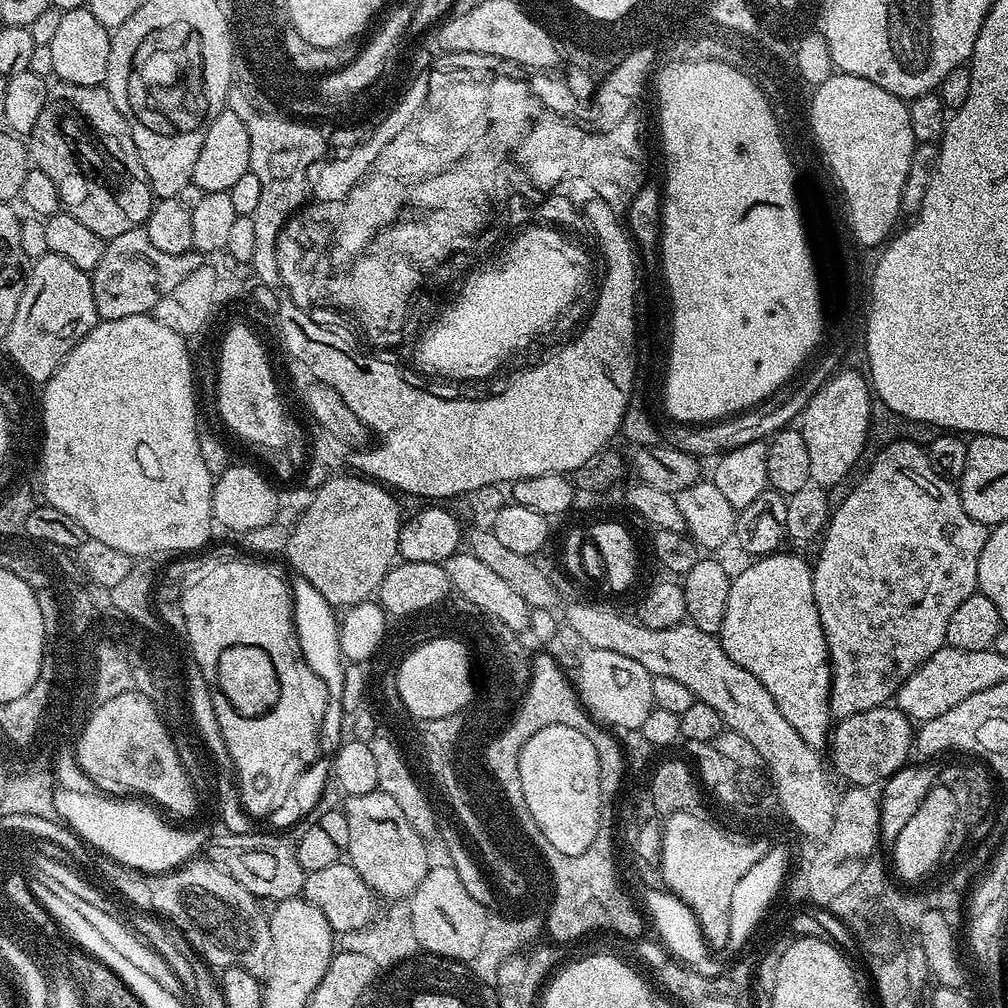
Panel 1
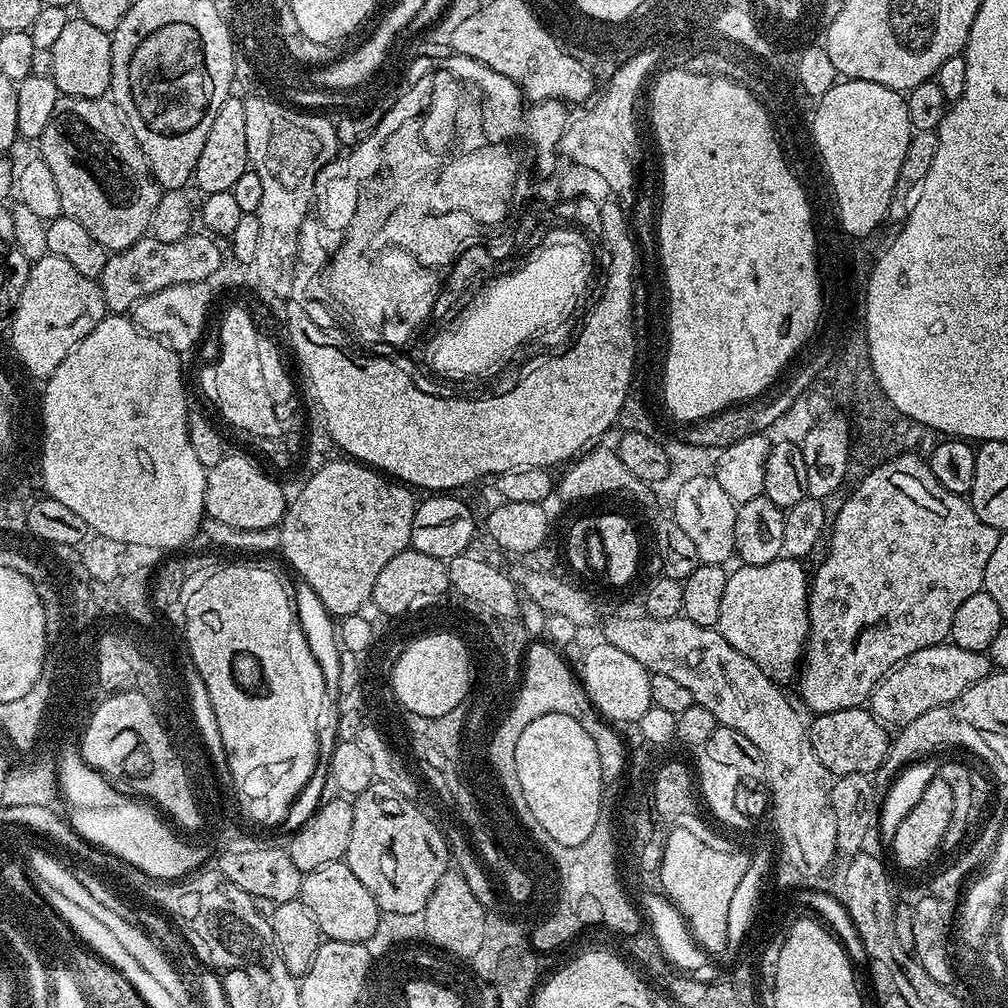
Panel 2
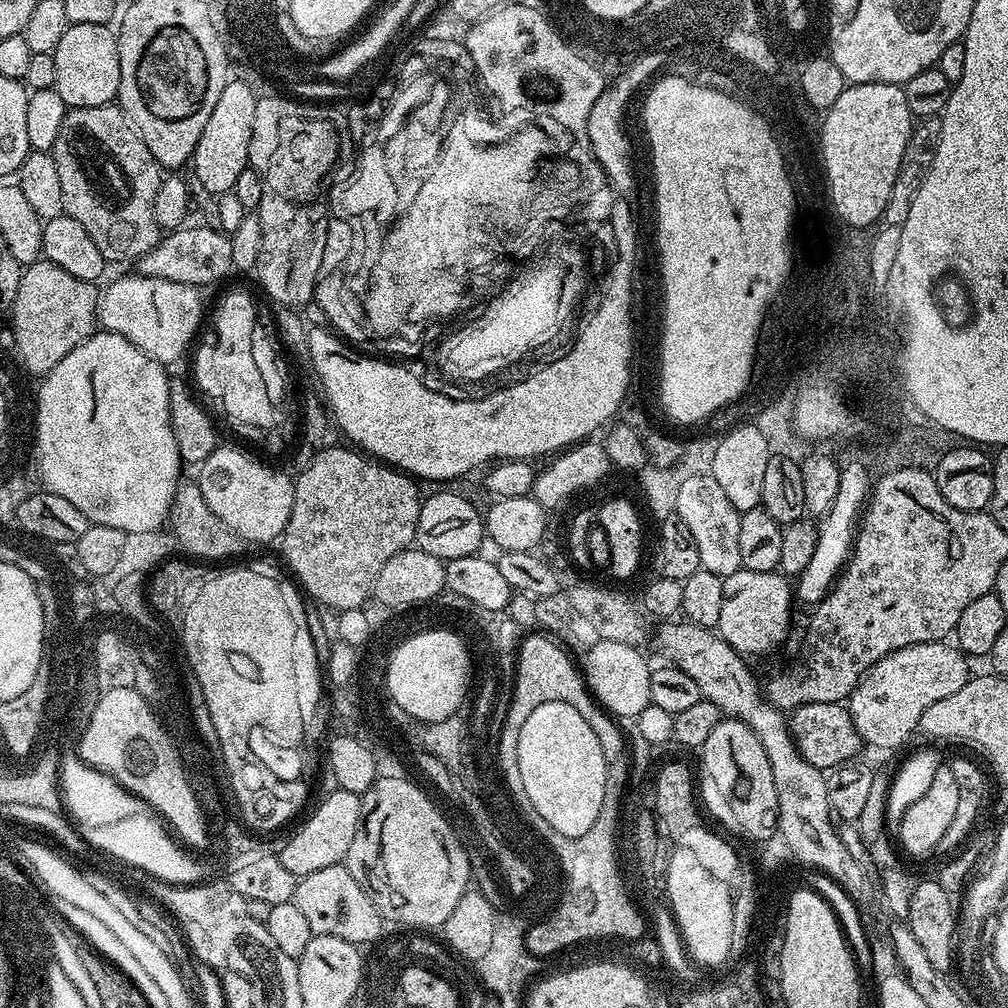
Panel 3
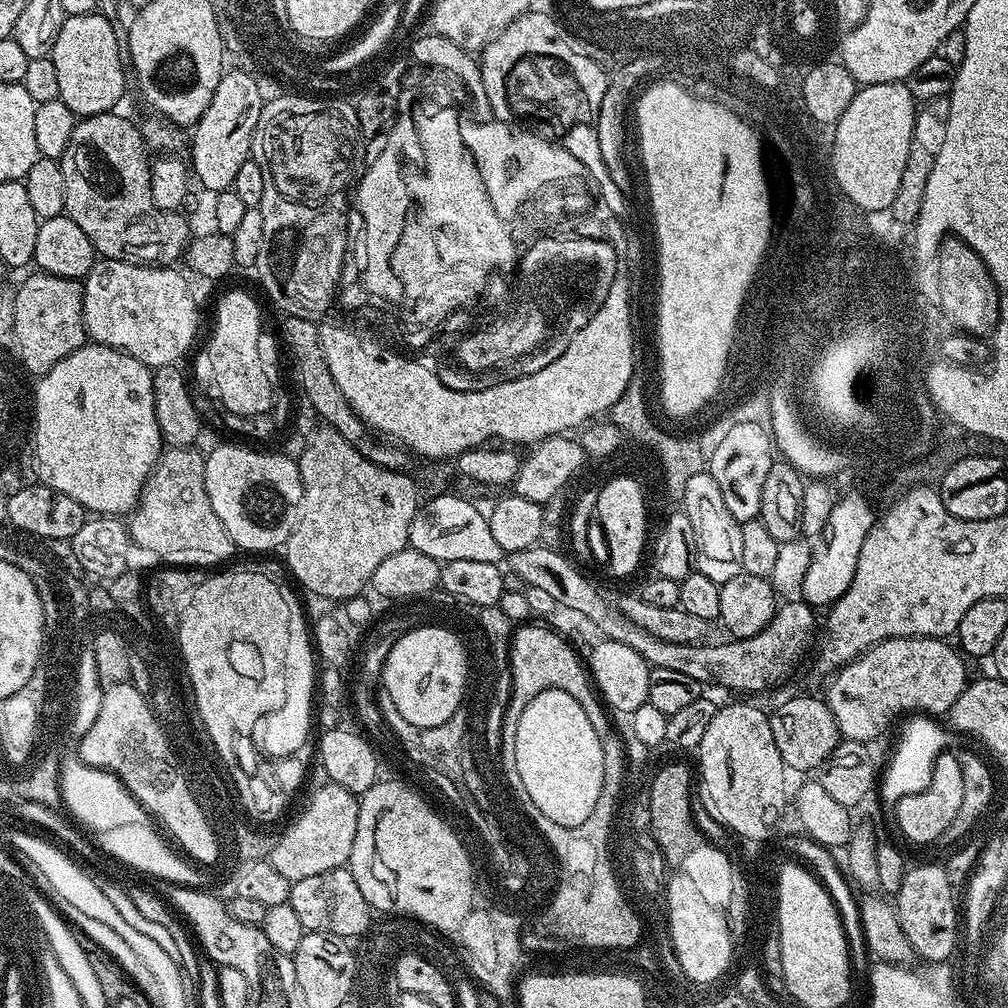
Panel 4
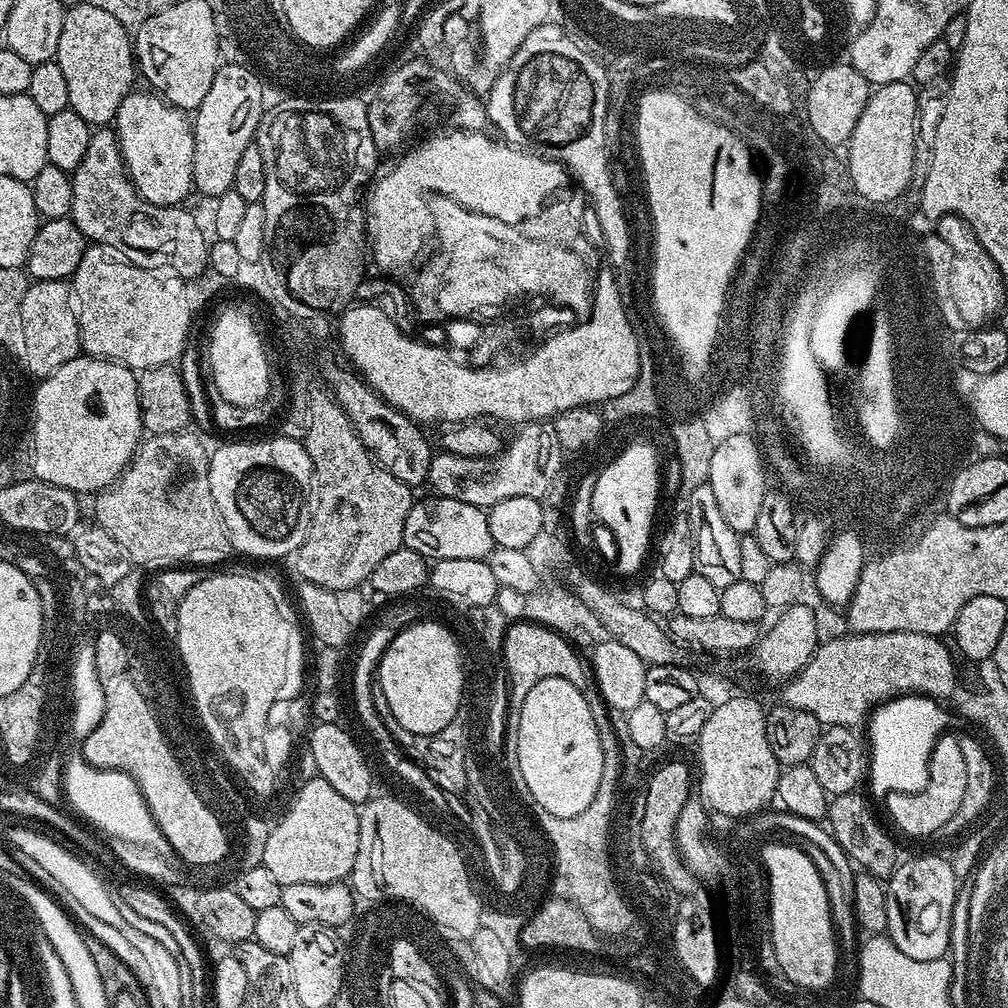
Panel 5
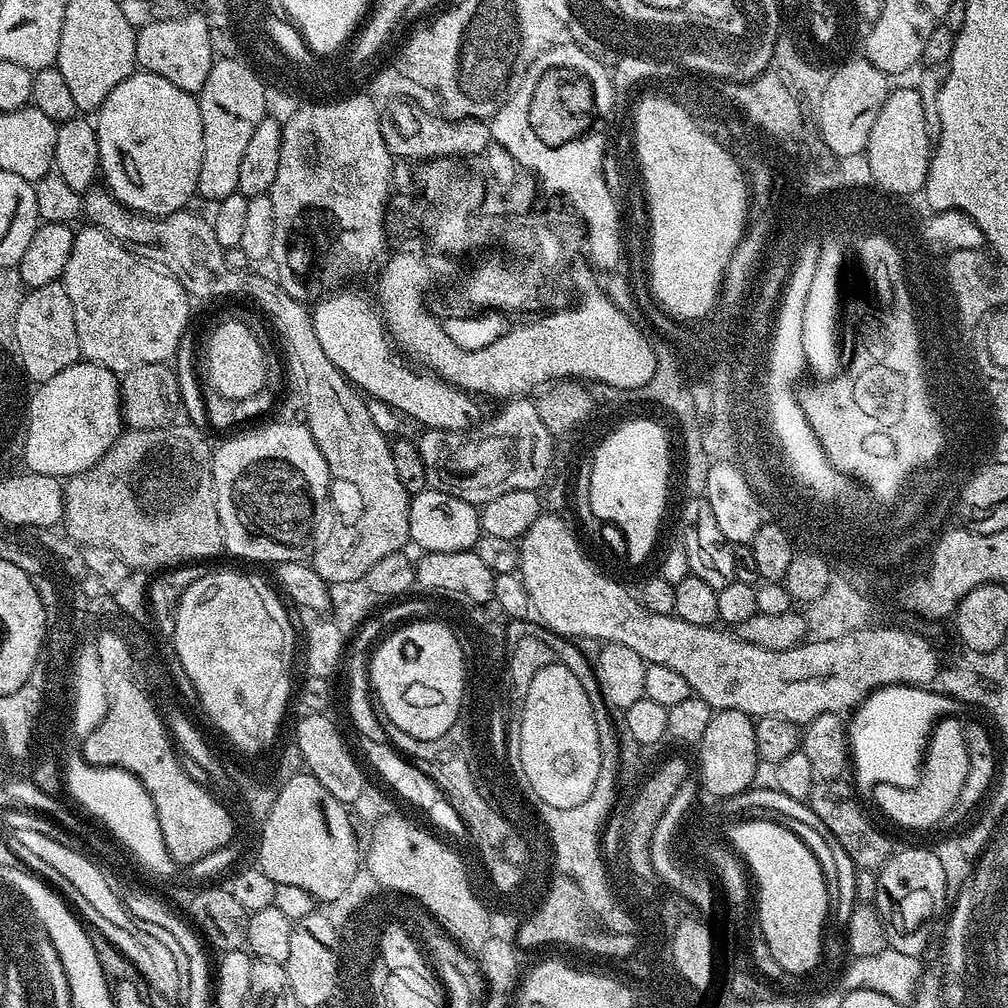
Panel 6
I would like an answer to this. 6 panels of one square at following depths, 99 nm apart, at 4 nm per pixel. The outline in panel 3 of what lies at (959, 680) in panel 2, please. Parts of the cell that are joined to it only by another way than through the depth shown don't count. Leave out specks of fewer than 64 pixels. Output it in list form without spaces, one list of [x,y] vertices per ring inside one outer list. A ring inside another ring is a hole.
[[[939,640],[906,646],[886,654],[886,658],[879,660],[860,679],[846,701],[854,730],[858,730],[861,741],[884,754],[894,752],[891,744],[901,749],[912,732],[917,731],[926,709],[934,706],[934,702],[942,702],[942,698],[950,698],[950,694],[966,686],[970,679],[968,664],[969,657],[959,647]]]

